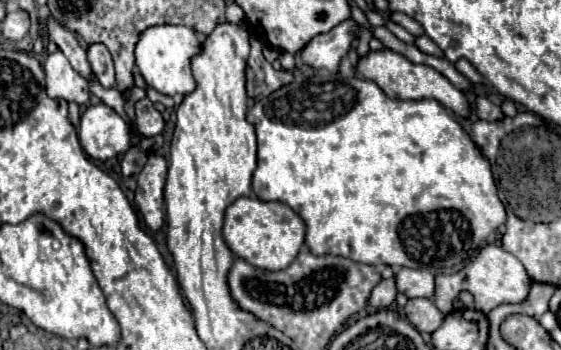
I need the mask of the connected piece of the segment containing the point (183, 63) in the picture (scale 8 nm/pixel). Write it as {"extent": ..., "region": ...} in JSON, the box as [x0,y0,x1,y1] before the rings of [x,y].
{"extent":[136,25,200,95],"region":[[[154,25],[148,27],[138,43],[136,43],[136,67],[144,81],[152,85],[158,93],[164,95],[188,95],[194,91],[196,83],[190,73],[190,57],[194,57],[200,51],[200,41],[194,33],[194,29],[184,25]]]}

